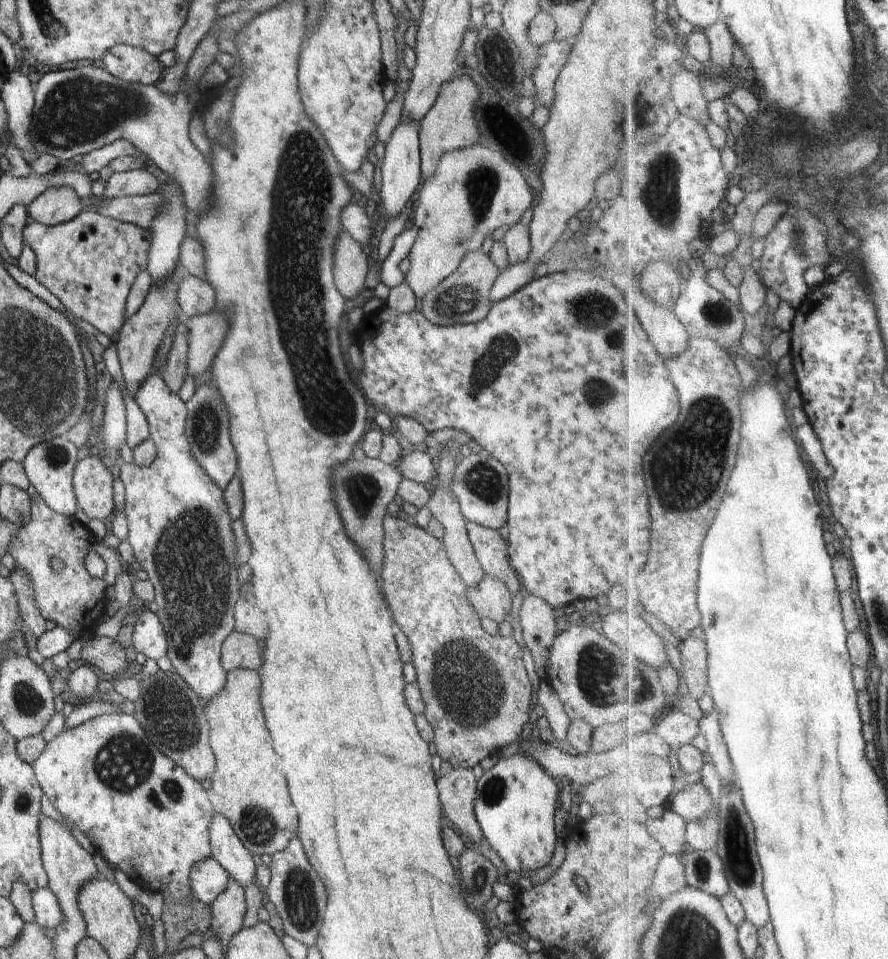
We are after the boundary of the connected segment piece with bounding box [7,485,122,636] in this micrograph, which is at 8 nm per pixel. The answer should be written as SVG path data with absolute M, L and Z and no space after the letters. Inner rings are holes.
M32 485L27 488L27 493L32 501L30 522L26 523L15 534L7 552L13 556L16 567L22 567L30 575L36 604L46 620L52 620L58 627L63 628L66 632L73 632L74 635L80 633L84 636L85 634L92 633L92 628L104 620L103 617L107 610L105 592L112 588L116 577L122 572L122 566L120 565L120 561L118 561L118 557L116 557L118 552L111 546L106 545L101 539L95 537L77 518L72 516L67 517L66 515L54 512L43 501L43 498ZM90 552L96 552L106 563L107 571L102 580L92 577L84 567L84 559ZM52 558L58 558L58 560L62 561L62 564L64 564L62 572L55 572L50 567L50 560Z

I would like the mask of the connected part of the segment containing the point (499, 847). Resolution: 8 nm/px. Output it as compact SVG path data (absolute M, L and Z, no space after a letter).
M520 752L508 760L500 759L477 780L476 820L485 843L502 858L508 870L530 876L540 873L550 862L559 836L554 832L558 790L554 779L536 761Z

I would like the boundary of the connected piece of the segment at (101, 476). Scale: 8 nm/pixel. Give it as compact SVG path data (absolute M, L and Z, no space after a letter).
M92 453L78 461L73 472L74 492L82 512L90 519L103 521L114 514L112 480L114 475L102 462L102 458Z

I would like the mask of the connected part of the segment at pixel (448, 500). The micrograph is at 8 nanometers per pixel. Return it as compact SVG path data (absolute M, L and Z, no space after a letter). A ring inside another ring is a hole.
M445 454L444 459L441 460L440 467L437 469L439 481L435 484L433 490L430 490L431 497L425 506L432 512L432 517L436 518L444 527L445 535L442 542L445 544L445 549L452 566L458 571L467 587L475 587L484 578L485 572L482 570L482 565L478 562L472 543L470 542L465 527L466 518L461 513L459 502L454 493L448 488L453 479L456 462L452 458L448 458L448 456L450 455Z

